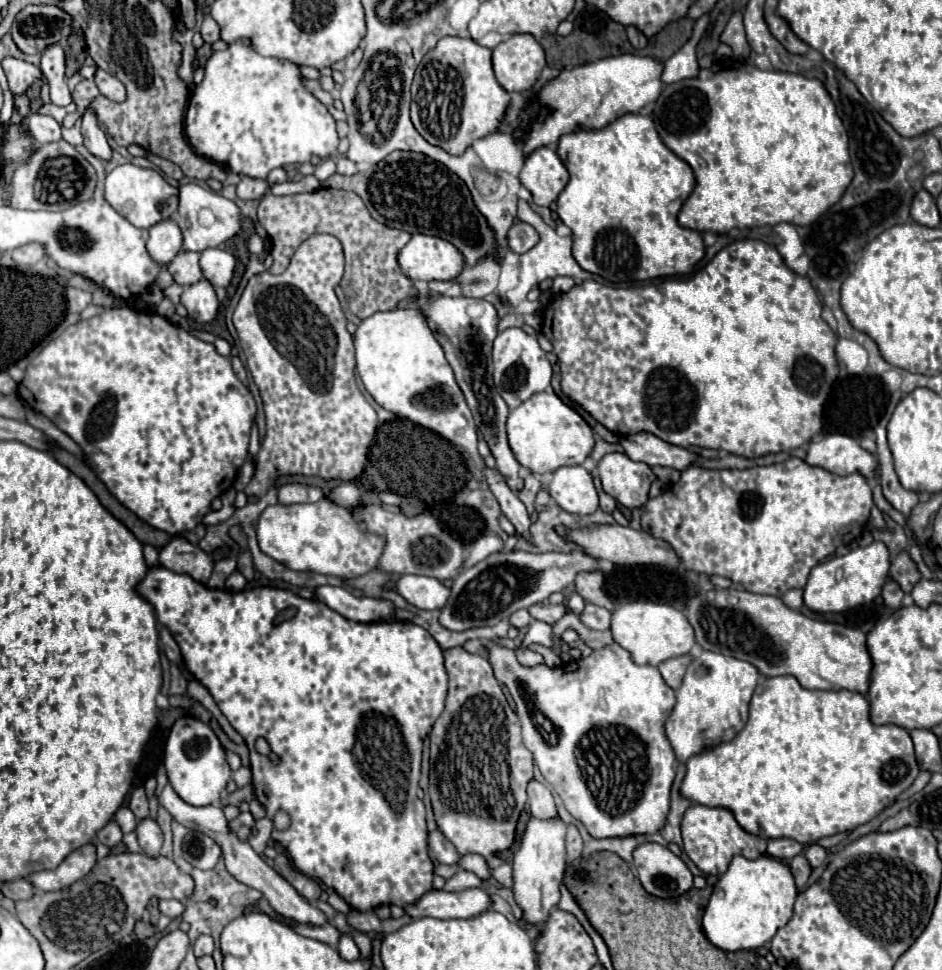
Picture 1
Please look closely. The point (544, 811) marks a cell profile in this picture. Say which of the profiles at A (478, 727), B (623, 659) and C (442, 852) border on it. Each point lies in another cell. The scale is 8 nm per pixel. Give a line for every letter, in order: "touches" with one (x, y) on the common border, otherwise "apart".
A: touches (526, 791)
B: touches (548, 786)
C: apart

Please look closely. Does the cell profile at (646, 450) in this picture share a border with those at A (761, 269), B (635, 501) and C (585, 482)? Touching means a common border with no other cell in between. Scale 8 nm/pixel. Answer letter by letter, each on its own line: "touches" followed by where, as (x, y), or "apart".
A: touches (656, 437)
B: touches (636, 460)
C: apart

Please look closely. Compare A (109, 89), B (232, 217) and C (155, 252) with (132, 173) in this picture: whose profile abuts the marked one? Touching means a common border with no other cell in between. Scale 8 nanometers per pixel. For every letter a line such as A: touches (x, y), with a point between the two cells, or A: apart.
A: apart
B: touches (178, 202)
C: touches (159, 223)

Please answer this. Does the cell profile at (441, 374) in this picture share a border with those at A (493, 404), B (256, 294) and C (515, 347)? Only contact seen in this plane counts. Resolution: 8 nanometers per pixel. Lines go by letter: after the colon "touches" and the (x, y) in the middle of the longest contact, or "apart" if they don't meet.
A: touches (450, 367)
B: touches (355, 364)
C: apart

